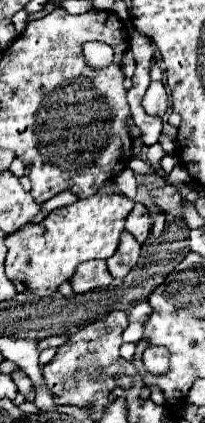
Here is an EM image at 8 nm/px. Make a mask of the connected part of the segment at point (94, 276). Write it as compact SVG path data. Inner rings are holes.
M89 260L79 264L75 274L71 276L73 292L89 292L101 286L109 286L113 276L105 268L105 260Z

